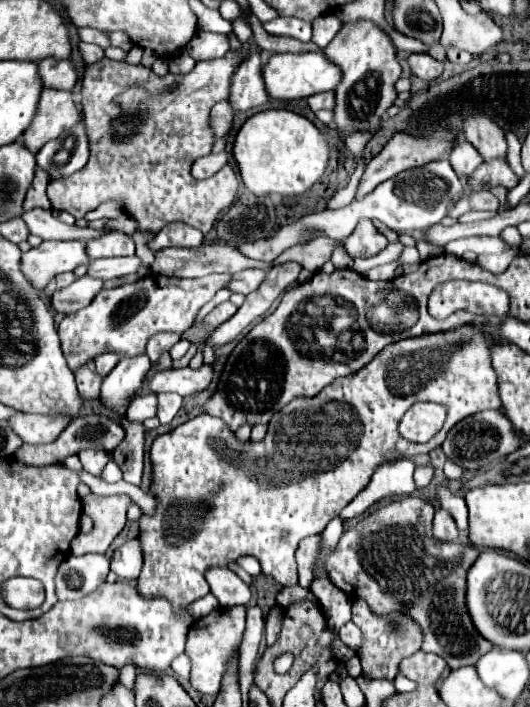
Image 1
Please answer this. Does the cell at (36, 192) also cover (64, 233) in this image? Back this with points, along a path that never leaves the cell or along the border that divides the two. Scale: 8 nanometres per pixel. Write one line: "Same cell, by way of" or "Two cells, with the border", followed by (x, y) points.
Two cells, with the border (22, 215), (28, 213), (29, 211), (32, 211), (33, 209), (44, 209), (46, 212), (53, 213)

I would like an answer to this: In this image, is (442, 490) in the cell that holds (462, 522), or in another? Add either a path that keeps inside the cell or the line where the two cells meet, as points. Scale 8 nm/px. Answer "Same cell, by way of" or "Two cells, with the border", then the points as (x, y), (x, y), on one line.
Same cell, by way of (454, 505)

